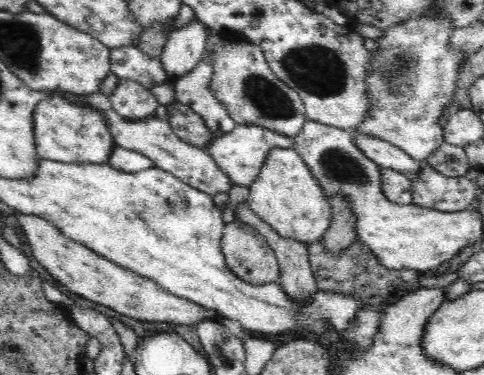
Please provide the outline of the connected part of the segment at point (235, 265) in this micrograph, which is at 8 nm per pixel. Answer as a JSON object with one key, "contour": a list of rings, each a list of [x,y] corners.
{"contour":[[[234,220],[224,225],[221,245],[226,257],[226,263],[244,282],[254,286],[278,282],[280,278],[280,263],[276,253],[266,243],[265,238],[258,229]]]}

